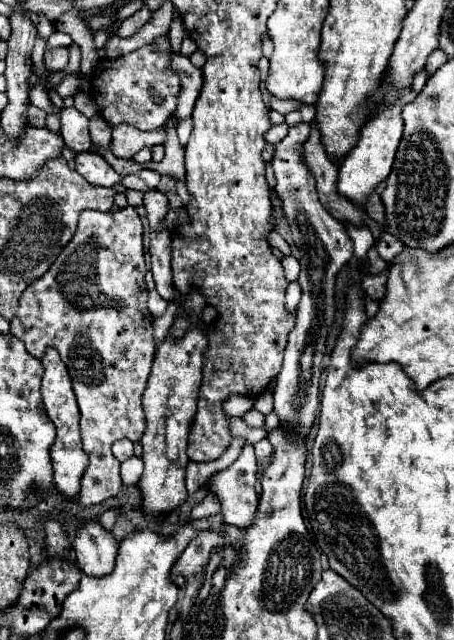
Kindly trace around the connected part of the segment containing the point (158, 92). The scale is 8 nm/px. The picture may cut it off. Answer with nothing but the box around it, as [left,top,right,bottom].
[90,36,178,130]

